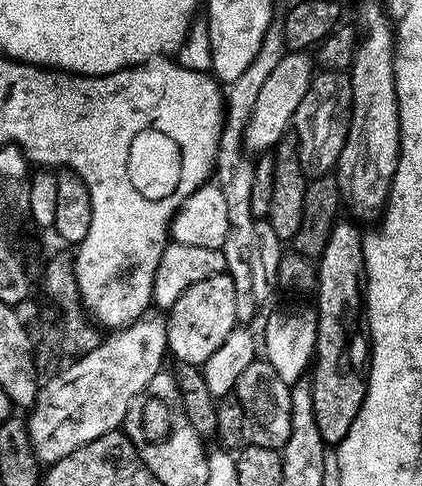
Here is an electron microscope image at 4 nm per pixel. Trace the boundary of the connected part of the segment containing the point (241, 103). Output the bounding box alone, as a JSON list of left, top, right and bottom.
[214,25,285,325]

